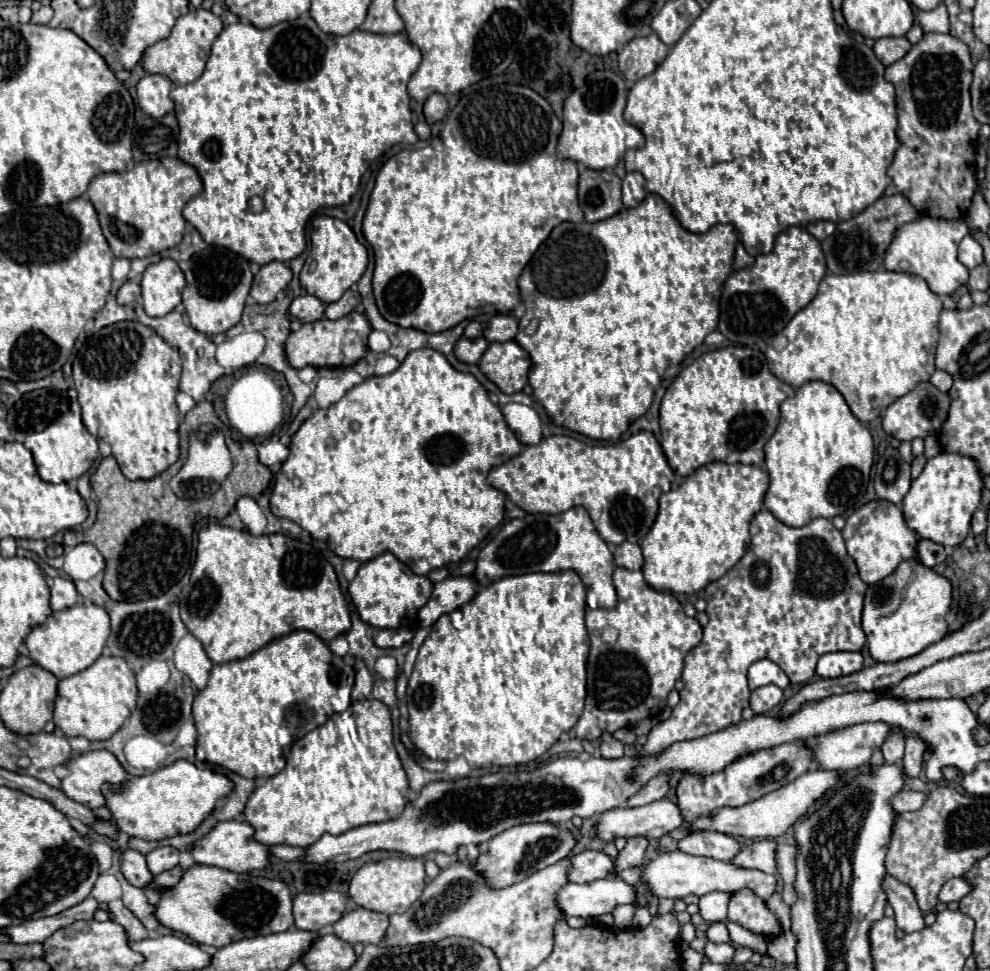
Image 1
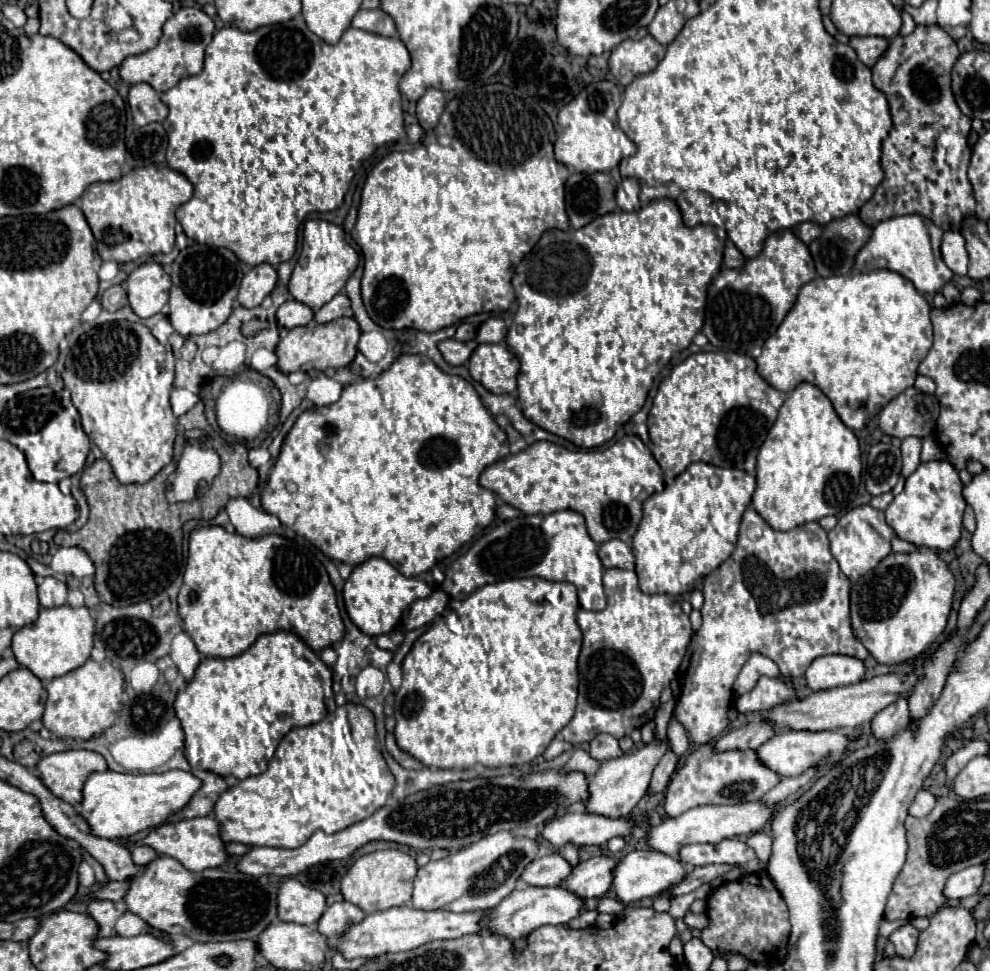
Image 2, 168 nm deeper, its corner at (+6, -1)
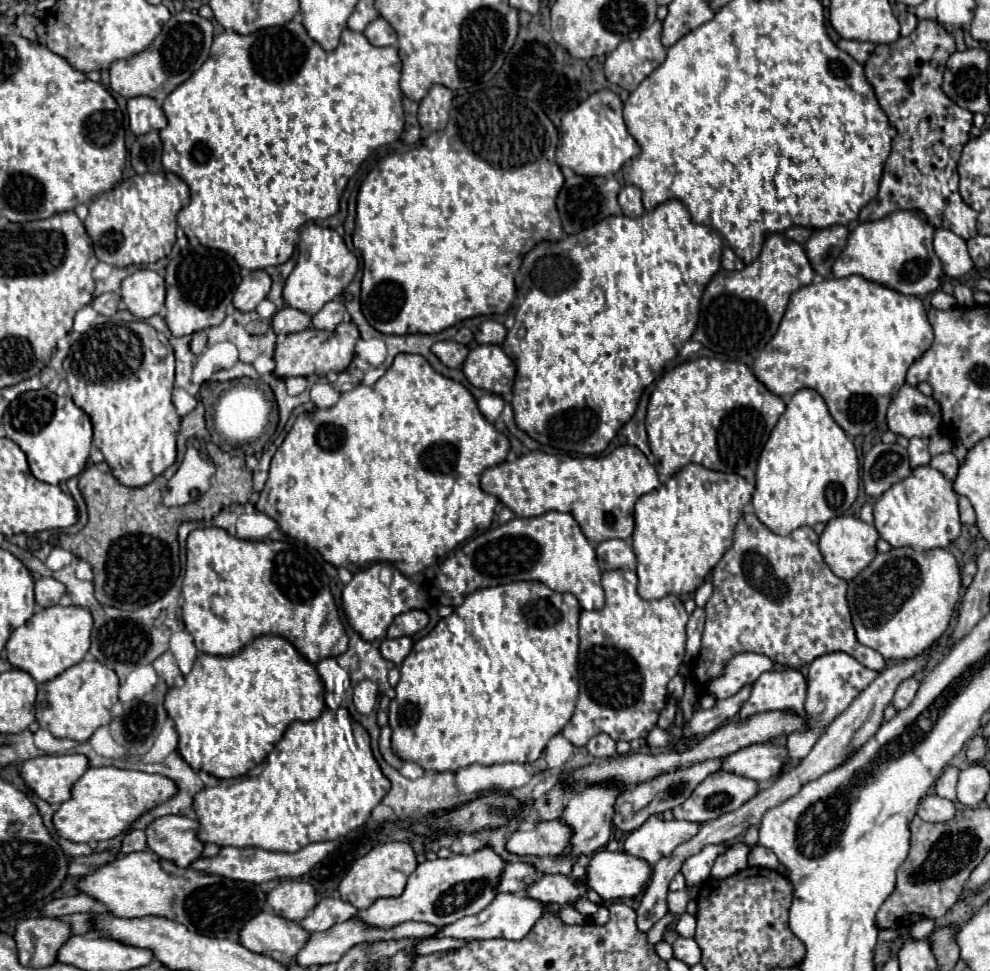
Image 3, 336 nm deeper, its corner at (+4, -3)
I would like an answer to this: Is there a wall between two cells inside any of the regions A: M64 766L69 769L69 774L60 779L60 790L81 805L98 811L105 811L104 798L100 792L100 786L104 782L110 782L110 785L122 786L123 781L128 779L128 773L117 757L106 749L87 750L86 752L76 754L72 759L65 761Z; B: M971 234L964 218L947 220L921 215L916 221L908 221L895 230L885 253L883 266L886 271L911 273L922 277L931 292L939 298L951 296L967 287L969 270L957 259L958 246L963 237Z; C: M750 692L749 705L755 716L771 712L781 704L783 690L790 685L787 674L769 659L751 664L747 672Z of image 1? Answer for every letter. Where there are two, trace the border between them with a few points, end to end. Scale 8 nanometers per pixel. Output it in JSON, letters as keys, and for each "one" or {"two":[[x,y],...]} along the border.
{"A":"one","B":"one","C":{"two":[[782,690],[776,684],[764,684],[751,691]]}}

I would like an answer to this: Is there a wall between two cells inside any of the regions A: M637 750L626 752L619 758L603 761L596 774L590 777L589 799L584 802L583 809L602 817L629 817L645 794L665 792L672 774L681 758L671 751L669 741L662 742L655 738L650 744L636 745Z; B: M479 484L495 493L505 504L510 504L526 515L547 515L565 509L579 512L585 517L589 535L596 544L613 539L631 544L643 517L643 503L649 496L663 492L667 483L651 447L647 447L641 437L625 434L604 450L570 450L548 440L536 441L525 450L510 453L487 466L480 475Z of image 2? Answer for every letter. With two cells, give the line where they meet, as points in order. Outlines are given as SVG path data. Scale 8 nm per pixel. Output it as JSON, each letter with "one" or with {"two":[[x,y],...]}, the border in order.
{"A":{"two":[[669,748],[654,766],[645,791],[646,793]]},"B":"one"}

